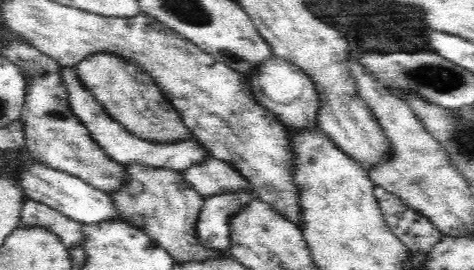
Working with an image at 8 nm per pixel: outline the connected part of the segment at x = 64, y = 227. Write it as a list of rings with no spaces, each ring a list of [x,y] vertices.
[[[28,200],[28,202],[24,204],[20,227],[41,228],[42,230],[51,232],[52,236],[56,236],[68,252],[74,252],[76,248],[86,250],[86,242],[88,242],[88,231],[86,231],[86,225],[79,225],[78,222],[72,222],[67,216],[64,216],[64,214],[42,204],[41,202]]]

